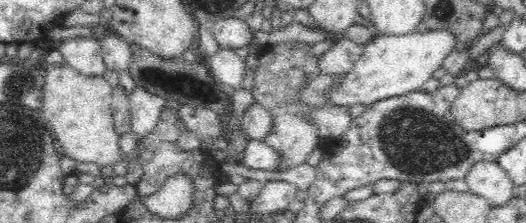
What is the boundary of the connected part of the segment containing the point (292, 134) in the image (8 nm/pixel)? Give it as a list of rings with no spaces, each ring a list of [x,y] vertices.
[[[300,42],[274,43],[270,52],[258,56],[257,67],[253,71],[254,84],[250,91],[255,103],[268,110],[273,123],[264,142],[284,159],[276,171],[286,171],[307,163],[307,156],[318,147],[321,139],[318,125],[308,119],[312,107],[297,98],[300,88],[321,73],[317,65],[319,57],[310,51],[311,46]]]

